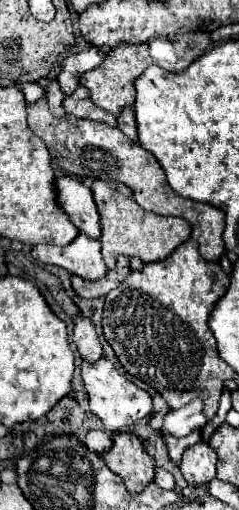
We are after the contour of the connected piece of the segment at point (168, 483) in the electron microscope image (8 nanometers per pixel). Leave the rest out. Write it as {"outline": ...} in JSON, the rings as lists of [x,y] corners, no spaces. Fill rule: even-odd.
{"outline":[[[157,469],[157,471],[155,471],[155,483],[157,483],[159,487],[163,487],[163,489],[173,489],[173,487],[175,487],[173,475],[171,475],[169,471],[165,471],[165,469]]]}

